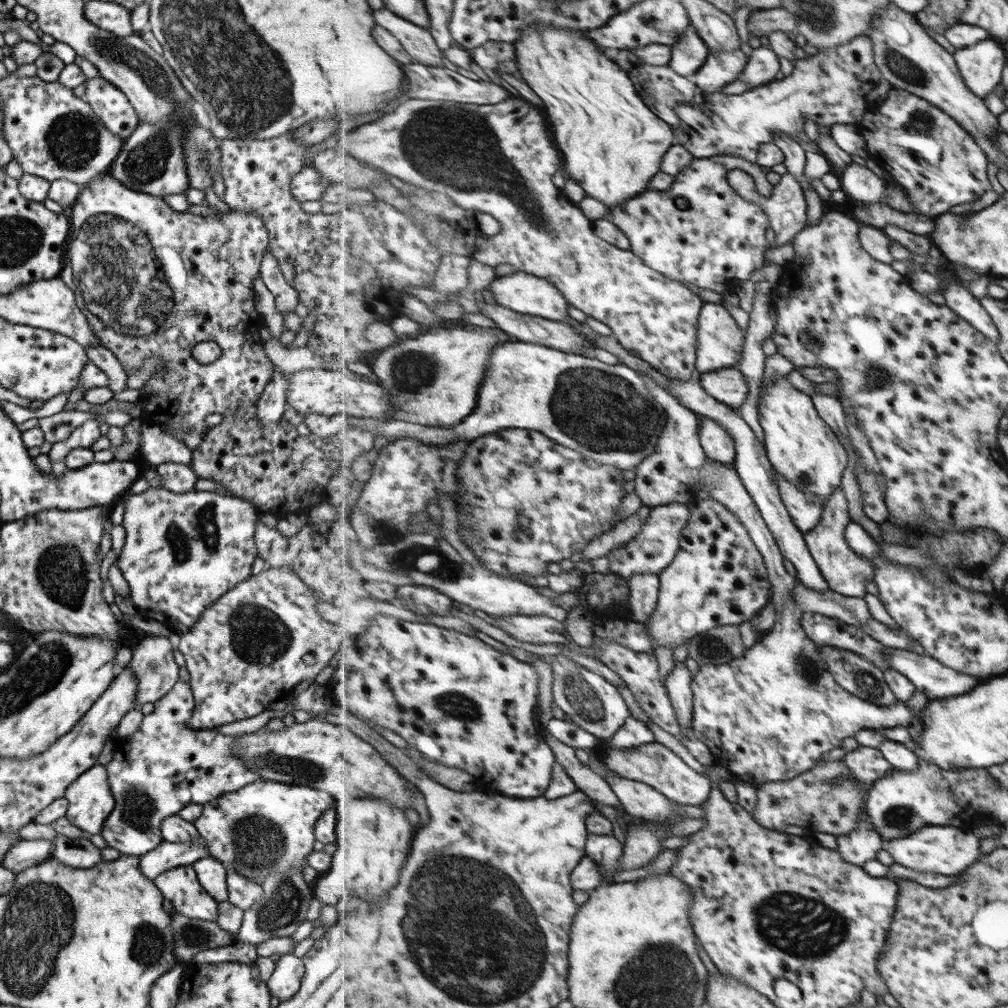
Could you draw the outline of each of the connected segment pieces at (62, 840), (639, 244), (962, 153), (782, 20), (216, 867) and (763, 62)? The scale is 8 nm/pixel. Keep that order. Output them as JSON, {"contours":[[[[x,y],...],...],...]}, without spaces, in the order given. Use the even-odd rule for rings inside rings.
{"contours":[[[[55,835],[52,838],[52,856],[59,862],[72,866],[73,868],[87,869],[102,860],[101,853],[87,836],[79,838],[67,838],[66,836]]],[[[727,154],[712,158],[694,157],[692,163],[675,178],[671,189],[649,190],[634,199],[626,200],[623,204],[615,204],[609,208],[607,219],[629,238],[629,249],[642,257],[645,264],[662,272],[671,280],[690,282],[699,289],[713,290],[722,296],[723,292],[727,292],[729,284],[735,286],[735,280],[750,280],[755,272],[766,266],[766,252],[771,248],[767,240],[767,230],[771,226],[769,215],[761,205],[739,196],[736,190],[731,188],[728,177],[731,171],[737,169],[749,173],[761,195],[773,195],[774,185],[757,163]]],[[[891,88],[875,112],[866,112],[862,121],[858,123],[858,131],[866,137],[873,158],[882,164],[886,172],[906,192],[912,203],[913,212],[936,218],[941,214],[949,213],[954,206],[975,202],[985,192],[992,190],[991,180],[987,176],[988,156],[978,141],[949,113],[945,113],[939,106],[931,104],[921,96],[903,89]],[[889,160],[899,164],[899,166],[891,166],[893,172],[886,163]],[[905,174],[909,174],[911,182],[915,180],[917,184],[905,184]]],[[[782,6],[774,9],[760,9],[749,13],[749,30],[755,36],[769,36],[771,32],[795,32],[798,16],[791,14]]],[[[205,856],[190,864],[195,871],[199,884],[203,890],[218,903],[227,901],[227,887],[225,882],[226,868],[211,856]]],[[[760,46],[751,52],[747,67],[737,80],[749,84],[751,89],[754,89],[773,83],[779,72],[781,72],[779,56],[771,48]]]]}

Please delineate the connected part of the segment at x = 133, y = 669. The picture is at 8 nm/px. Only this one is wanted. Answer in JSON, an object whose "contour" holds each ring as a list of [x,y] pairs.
{"contour":[[[146,635],[133,647],[127,670],[136,678],[136,694],[131,709],[139,711],[145,702],[159,700],[178,681],[173,648],[165,636]]]}

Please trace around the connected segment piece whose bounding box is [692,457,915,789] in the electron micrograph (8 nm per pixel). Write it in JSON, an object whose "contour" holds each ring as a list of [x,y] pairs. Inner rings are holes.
{"contour":[[[707,457],[700,470],[700,481],[710,498],[725,504],[750,530],[751,539],[762,553],[770,573],[773,586],[771,602],[775,603],[778,612],[775,628],[761,640],[761,644],[755,644],[741,658],[731,660],[728,664],[700,666],[699,672],[694,676],[692,732],[695,738],[702,740],[712,750],[716,758],[715,764],[741,775],[747,783],[759,789],[762,784],[791,780],[805,771],[810,771],[829,750],[839,748],[845,738],[851,738],[863,729],[886,729],[895,726],[909,728],[915,722],[915,712],[907,706],[906,701],[897,702],[891,707],[871,704],[871,701],[847,692],[847,689],[835,680],[834,674],[827,667],[821,647],[807,636],[806,629],[802,627],[805,612],[793,598],[798,579],[785,570],[783,562],[786,559],[739,471],[733,465]]]}

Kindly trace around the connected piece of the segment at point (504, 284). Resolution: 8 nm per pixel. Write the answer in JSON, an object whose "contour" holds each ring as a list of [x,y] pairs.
{"contour":[[[516,271],[510,275],[496,277],[496,280],[493,280],[487,289],[498,304],[521,314],[540,316],[559,322],[565,321],[569,316],[567,313],[569,300],[566,299],[558,285],[534,274]]]}

